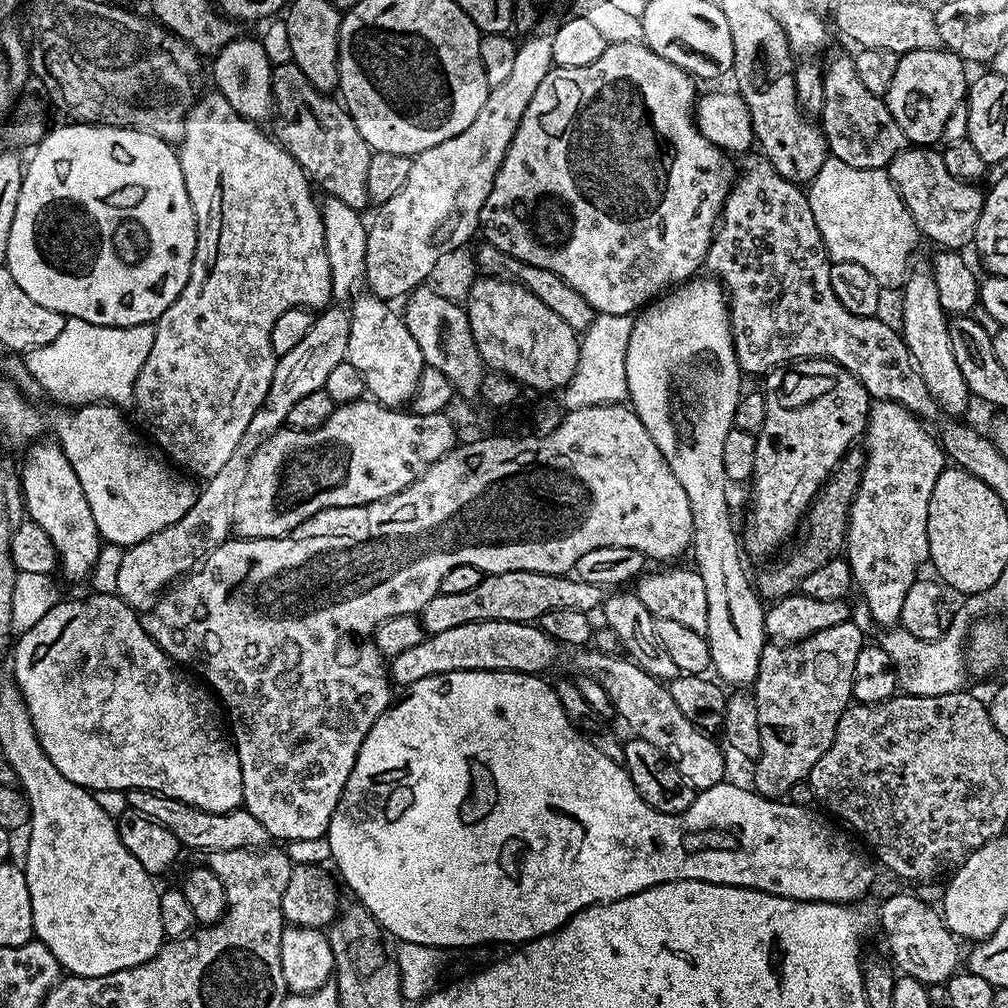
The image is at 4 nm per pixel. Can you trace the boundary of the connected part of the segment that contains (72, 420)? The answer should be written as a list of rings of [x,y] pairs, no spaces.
[[[82,404],[71,410],[60,410],[52,424],[56,427],[55,439],[63,448],[66,458],[70,458],[70,466],[74,466],[78,482],[82,482],[86,502],[90,502],[90,510],[94,510],[94,526],[98,526],[101,541],[127,546],[142,542],[150,538],[150,534],[158,534],[158,530],[182,519],[186,510],[194,506],[198,488],[191,484],[193,481],[187,475],[179,471],[168,472],[169,461],[157,455],[139,431],[132,432],[120,412],[123,411],[114,404]]]

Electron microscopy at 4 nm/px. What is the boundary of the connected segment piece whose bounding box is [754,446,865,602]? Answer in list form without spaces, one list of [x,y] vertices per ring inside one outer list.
[[[853,446],[845,452],[839,466],[832,471],[831,476],[812,499],[812,505],[808,507],[806,523],[799,533],[800,545],[793,552],[785,551],[783,553],[785,556],[781,560],[773,559],[768,562],[773,562],[773,564],[766,565],[757,576],[754,576],[754,588],[765,601],[775,602],[781,596],[793,595],[800,587],[800,580],[806,578],[806,574],[818,570],[818,566],[822,566],[823,563],[841,553],[847,538],[851,503],[854,502],[855,492],[862,478],[864,462],[865,449],[863,447]]]

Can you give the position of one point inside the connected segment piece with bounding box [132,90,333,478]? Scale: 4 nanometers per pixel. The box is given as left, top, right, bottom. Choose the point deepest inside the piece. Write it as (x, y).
(260, 245)

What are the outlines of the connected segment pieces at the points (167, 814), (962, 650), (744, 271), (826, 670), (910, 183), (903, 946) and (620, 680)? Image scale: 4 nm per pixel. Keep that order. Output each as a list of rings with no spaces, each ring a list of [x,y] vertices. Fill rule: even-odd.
[[[144,788],[131,789],[127,797],[129,808],[134,809],[138,814],[146,814],[146,818],[166,826],[166,830],[170,830],[170,834],[178,838],[181,846],[185,849],[197,848],[201,854],[238,848],[260,850],[270,840],[266,826],[262,826],[262,822],[258,822],[258,818],[254,818],[254,814],[250,814],[243,806],[229,812],[207,812],[198,806],[190,806],[186,802],[166,798],[158,792],[148,792]]]
[[[956,616],[948,633],[937,635],[935,640],[922,641],[908,633],[901,626],[889,627],[881,631],[878,643],[886,654],[890,654],[892,666],[896,670],[899,687],[909,696],[933,696],[959,692],[965,687],[964,668],[966,669],[966,637],[970,624]]]
[[[763,158],[752,160],[748,164],[748,169],[740,176],[740,181],[733,183],[728,189],[728,197],[724,199],[724,210],[722,219],[718,227],[712,233],[712,245],[708,247],[708,257],[706,259],[706,268],[709,268],[711,275],[719,280],[726,289],[726,299],[728,301],[728,321],[732,323],[732,341],[736,351],[736,361],[740,367],[741,373],[747,374],[752,378],[760,378],[786,364],[791,364],[793,360],[803,360],[811,358],[813,360],[833,360],[838,366],[842,366],[850,374],[858,378],[858,382],[867,390],[869,397],[873,401],[893,400],[900,403],[906,410],[913,412],[924,422],[930,422],[935,416],[941,415],[940,406],[936,399],[926,390],[926,382],[922,382],[922,374],[918,374],[915,364],[912,362],[912,355],[908,353],[908,347],[904,341],[903,335],[895,327],[891,328],[886,321],[880,320],[876,316],[859,316],[850,314],[842,302],[834,294],[834,286],[830,286],[830,270],[833,261],[822,242],[822,234],[814,222],[814,214],[810,210],[807,191],[799,184],[791,184],[786,178],[782,178],[772,169],[771,164]]]
[[[855,622],[830,626],[830,630],[818,630],[818,634],[807,636],[804,640],[798,640],[794,644],[765,643],[762,650],[762,658],[758,662],[758,674],[754,681],[754,695],[756,705],[758,706],[758,730],[760,731],[760,757],[755,760],[755,768],[753,769],[753,789],[759,795],[769,798],[787,797],[790,786],[794,786],[799,780],[807,780],[814,762],[818,762],[818,758],[822,758],[822,754],[826,754],[826,750],[830,750],[830,742],[834,742],[834,734],[838,730],[838,722],[842,718],[842,714],[853,703],[854,662],[858,662],[858,654],[864,649],[865,643],[866,637],[864,637],[864,632]]]
[[[920,146],[905,147],[886,169],[888,177],[894,182],[898,194],[908,205],[914,222],[922,230],[936,228],[936,240],[944,250],[964,250],[976,239],[978,218],[984,209],[985,193],[979,192],[975,183],[954,178],[946,170],[943,155],[936,150],[925,150]]]
[[[908,892],[890,897],[881,906],[880,928],[888,939],[887,955],[903,975],[918,978],[918,982],[929,986],[944,986],[961,967],[961,941],[947,928],[943,915],[935,907],[932,909],[926,901],[919,900]]]
[[[580,650],[575,653],[572,664],[577,673],[594,678],[616,707],[615,715],[621,716],[632,727],[633,737],[651,742],[668,756],[668,760],[682,774],[682,778],[696,792],[710,790],[724,781],[723,750],[715,744],[707,731],[700,728],[690,718],[686,718],[672,699],[667,687],[646,670],[642,670],[634,661],[623,655],[599,652],[597,650]]]

